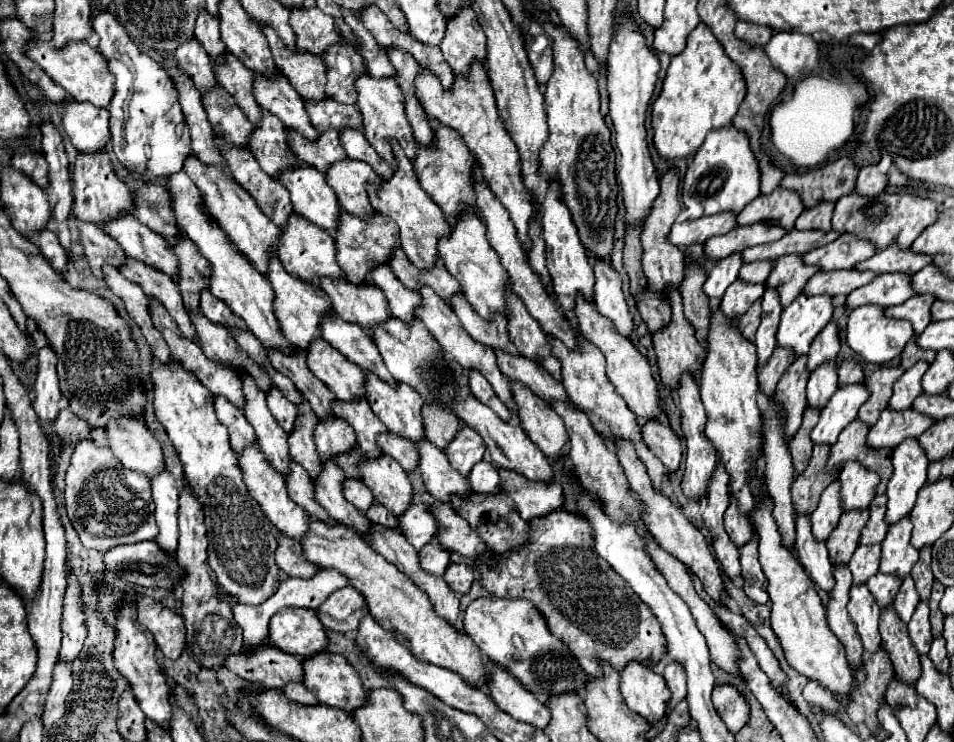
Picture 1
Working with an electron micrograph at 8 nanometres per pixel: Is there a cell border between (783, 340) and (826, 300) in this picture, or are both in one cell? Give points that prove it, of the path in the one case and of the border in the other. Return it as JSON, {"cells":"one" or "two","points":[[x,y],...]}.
{"cells":"one","points":[[807,307]]}

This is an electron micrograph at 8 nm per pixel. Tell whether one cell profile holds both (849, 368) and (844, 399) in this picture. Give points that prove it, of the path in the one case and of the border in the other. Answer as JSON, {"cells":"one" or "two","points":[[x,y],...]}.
{"cells":"two","points":[[839,386],[849,385],[850,383],[862,382],[863,380],[865,380]]}

